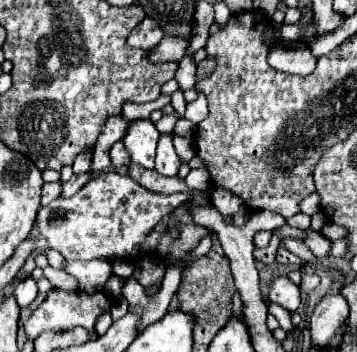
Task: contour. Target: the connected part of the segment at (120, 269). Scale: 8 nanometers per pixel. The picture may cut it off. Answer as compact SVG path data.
M115 261L112 264L113 273L119 277L128 278L132 276L135 266L131 262L127 261Z

